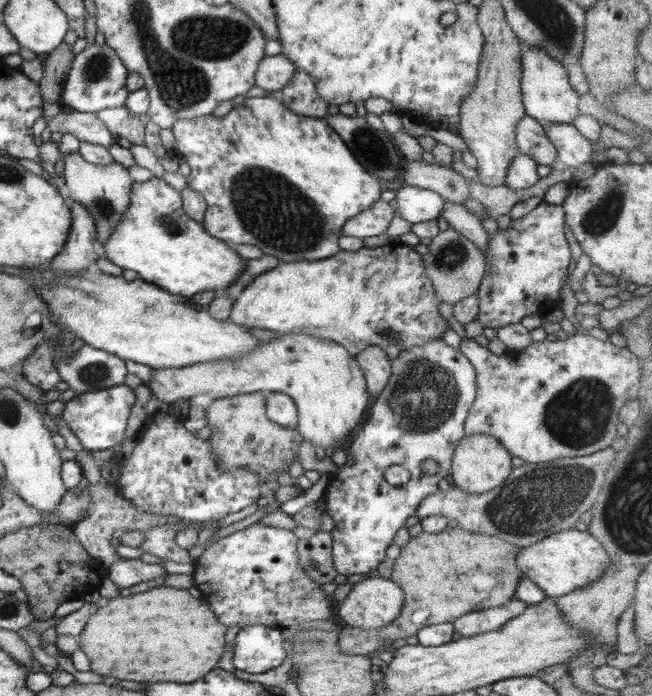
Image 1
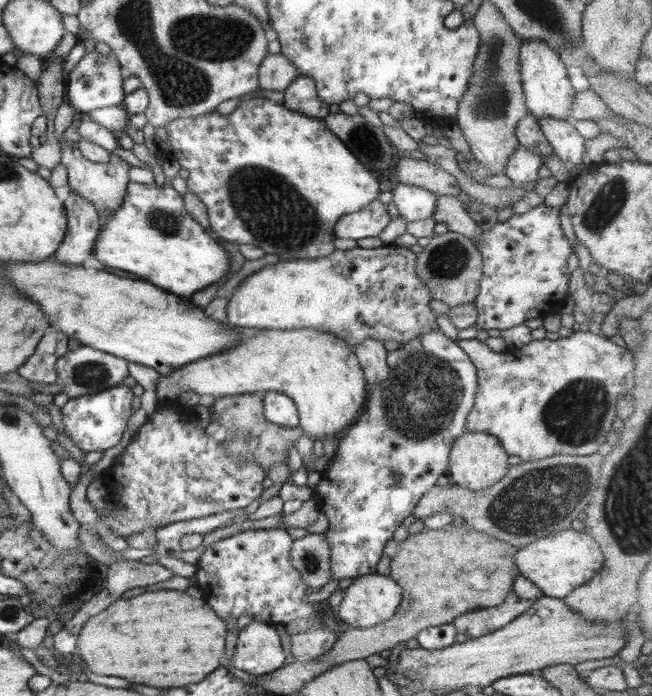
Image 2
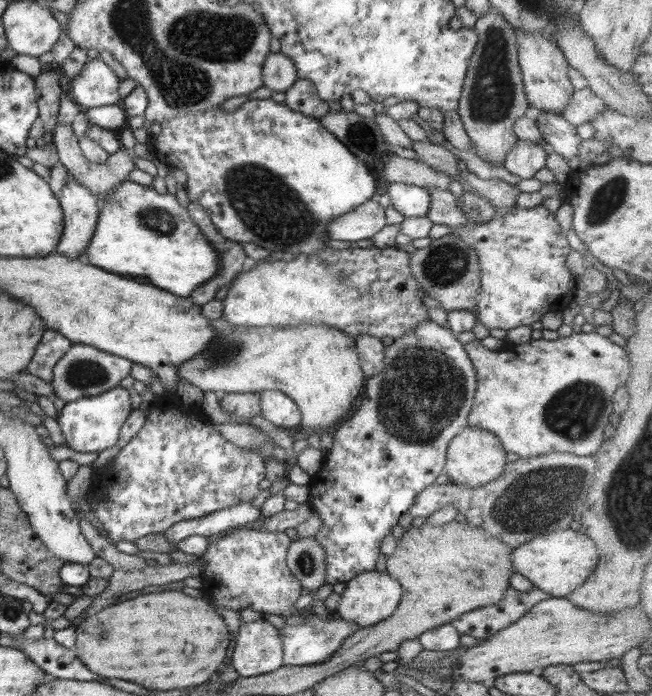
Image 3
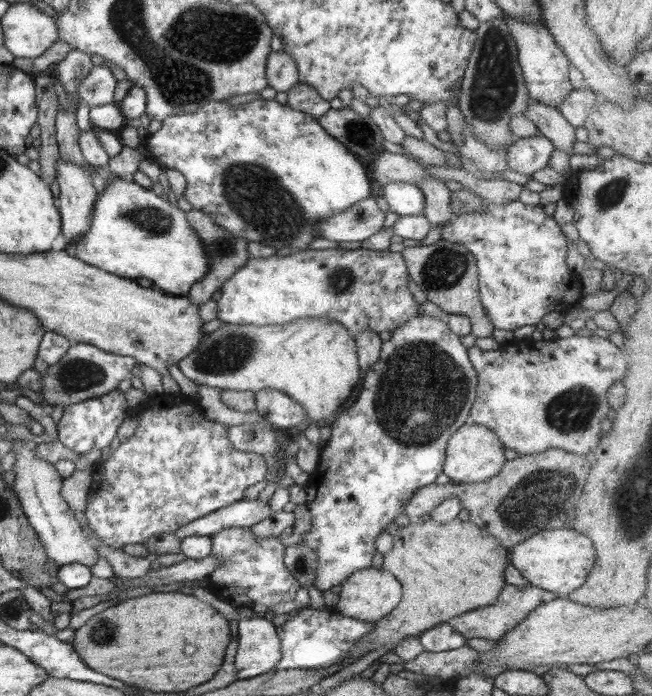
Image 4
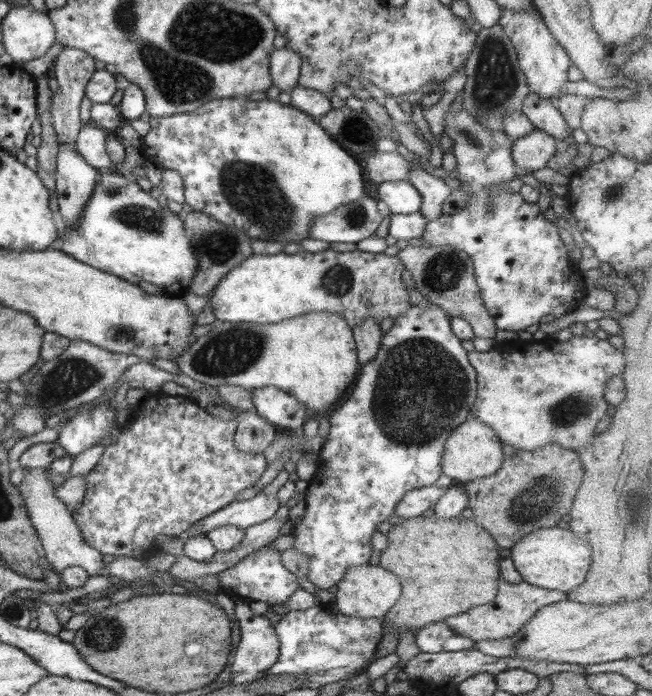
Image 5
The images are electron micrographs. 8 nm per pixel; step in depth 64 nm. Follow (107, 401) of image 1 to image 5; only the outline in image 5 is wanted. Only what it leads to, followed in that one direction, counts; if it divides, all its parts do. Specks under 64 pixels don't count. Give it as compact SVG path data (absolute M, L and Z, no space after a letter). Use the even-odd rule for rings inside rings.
M109 401L88 409L80 406L79 413L63 424L56 440L69 455L78 455L110 436L112 426L119 425L116 414L117 409L110 410Z

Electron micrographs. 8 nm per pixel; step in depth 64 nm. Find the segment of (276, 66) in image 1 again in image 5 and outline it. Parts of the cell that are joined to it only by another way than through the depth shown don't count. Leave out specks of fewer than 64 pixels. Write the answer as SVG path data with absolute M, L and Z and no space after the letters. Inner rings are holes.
M288 47L274 49L269 56L270 77L272 84L282 91L289 92L299 84L302 57Z

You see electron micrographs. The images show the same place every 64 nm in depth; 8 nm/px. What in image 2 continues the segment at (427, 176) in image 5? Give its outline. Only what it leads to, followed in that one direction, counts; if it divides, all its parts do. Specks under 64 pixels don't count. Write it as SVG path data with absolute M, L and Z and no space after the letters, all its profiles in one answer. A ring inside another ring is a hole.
M438 195L436 211L432 218L444 222L449 231L474 239L482 229L468 214L465 205L456 196Z

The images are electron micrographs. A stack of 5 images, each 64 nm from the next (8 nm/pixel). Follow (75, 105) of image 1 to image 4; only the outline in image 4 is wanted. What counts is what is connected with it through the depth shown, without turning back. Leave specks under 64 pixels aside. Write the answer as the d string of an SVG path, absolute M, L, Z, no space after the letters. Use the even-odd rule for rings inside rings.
M106 64L94 66L90 74L78 84L78 98L81 102L87 102L90 107L110 104L115 102L117 84L112 70Z

